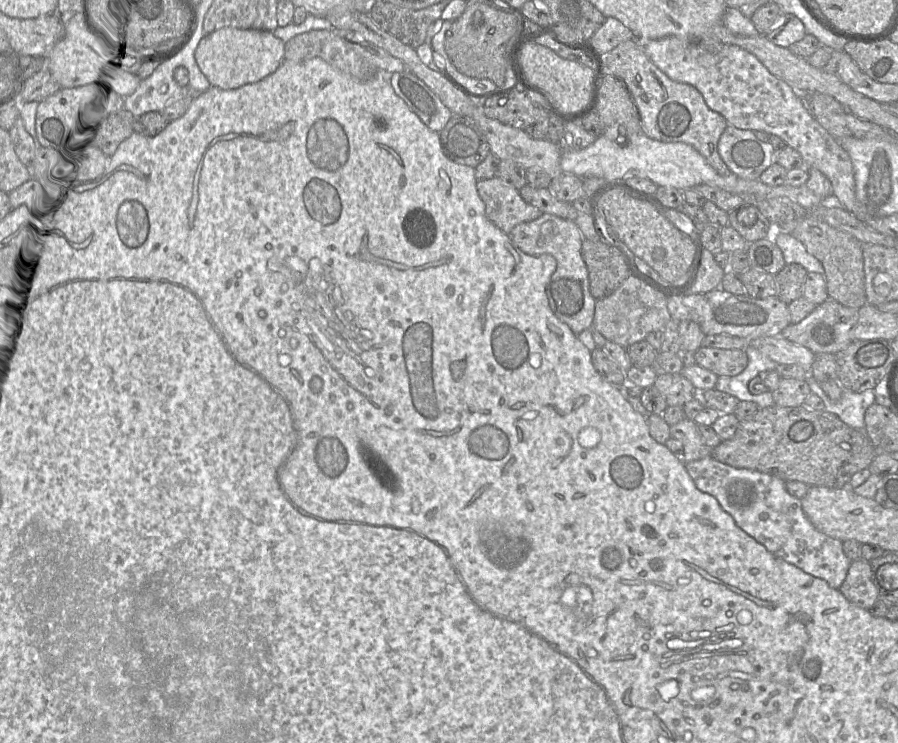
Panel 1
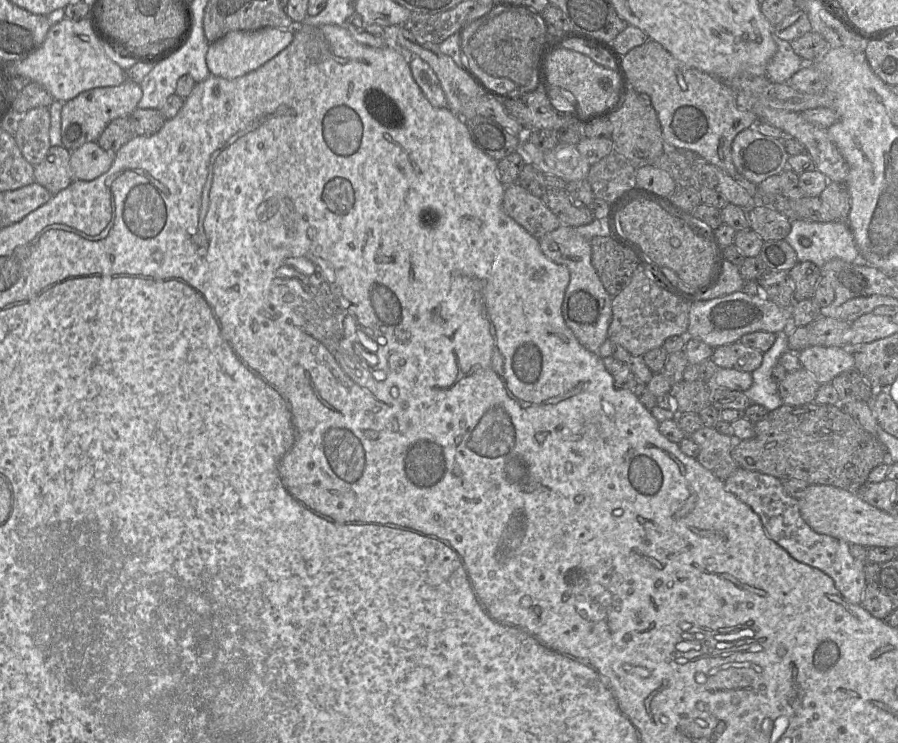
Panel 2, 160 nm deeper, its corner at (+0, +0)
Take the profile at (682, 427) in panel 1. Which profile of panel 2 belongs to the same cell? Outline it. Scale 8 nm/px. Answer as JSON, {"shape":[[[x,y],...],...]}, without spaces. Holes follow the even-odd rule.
{"shape":[[[703,426],[687,437],[700,448],[696,460],[720,480],[725,481],[739,468],[731,456],[736,441],[733,436]]]}

